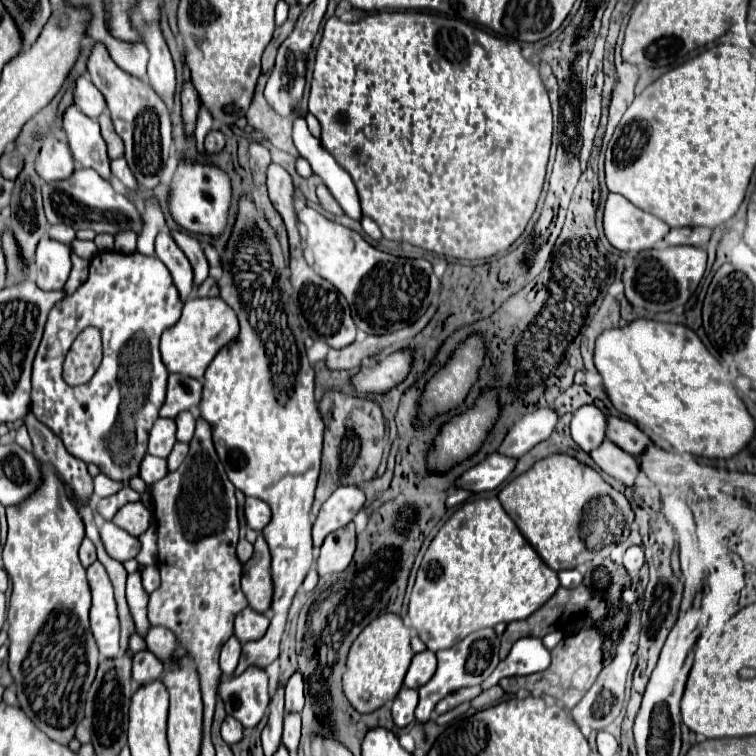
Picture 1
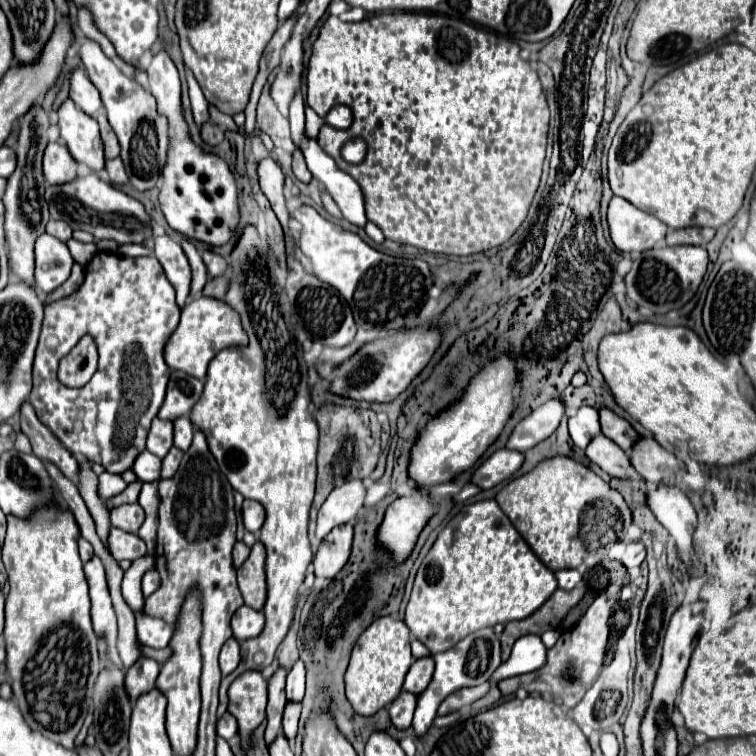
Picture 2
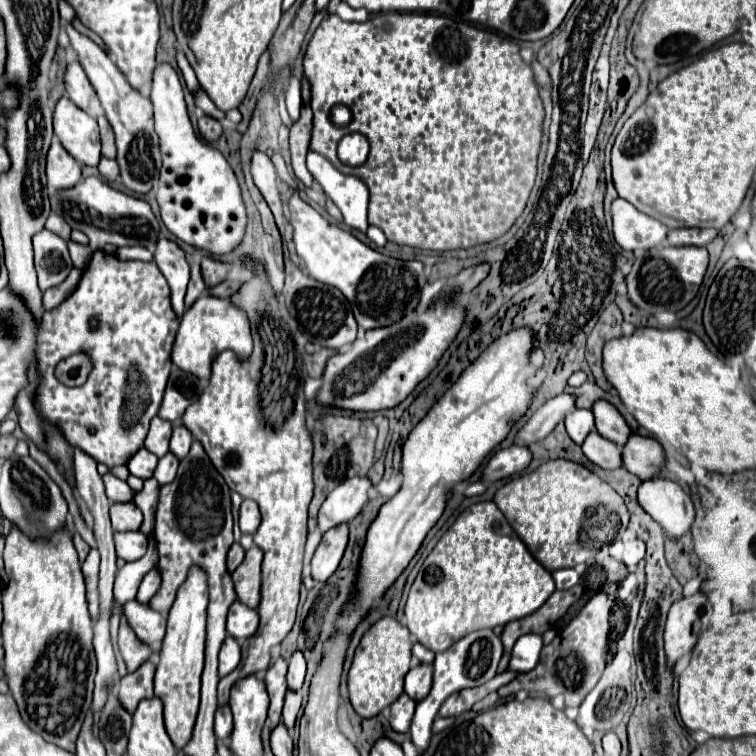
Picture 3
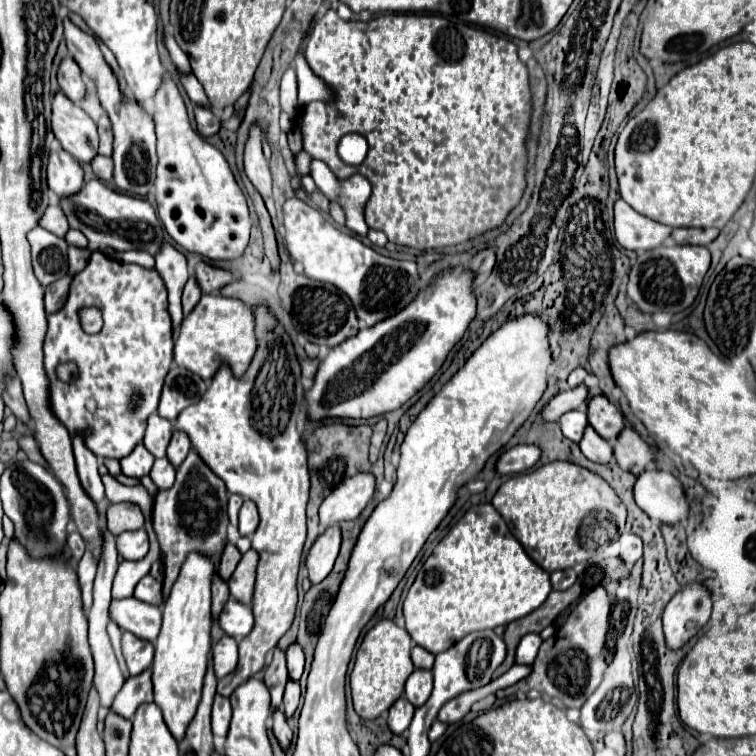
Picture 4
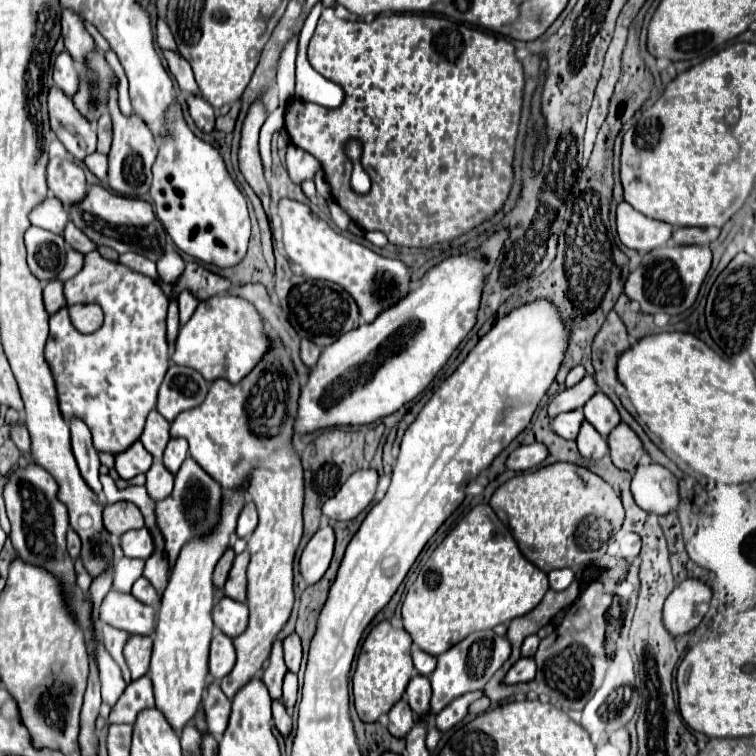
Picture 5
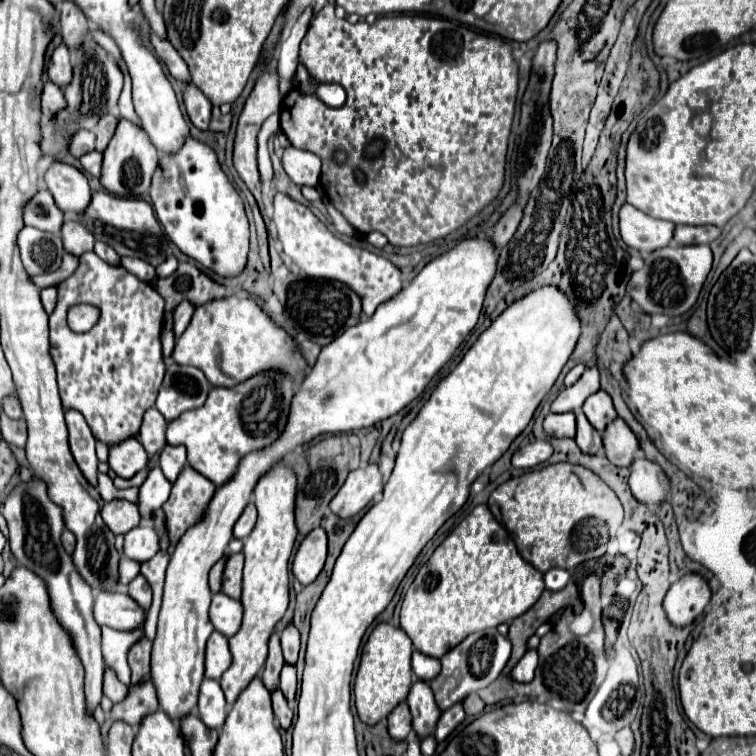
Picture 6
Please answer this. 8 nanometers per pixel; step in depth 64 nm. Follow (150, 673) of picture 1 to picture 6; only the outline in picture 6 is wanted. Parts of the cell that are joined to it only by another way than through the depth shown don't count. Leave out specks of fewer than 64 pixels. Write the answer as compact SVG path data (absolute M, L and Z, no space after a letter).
M150 680L132 684L126 698L120 704L114 704L108 720L110 722L126 722L132 728L138 728L140 720L148 714L148 712L156 712L158 710L158 700L156 700L156 692Z

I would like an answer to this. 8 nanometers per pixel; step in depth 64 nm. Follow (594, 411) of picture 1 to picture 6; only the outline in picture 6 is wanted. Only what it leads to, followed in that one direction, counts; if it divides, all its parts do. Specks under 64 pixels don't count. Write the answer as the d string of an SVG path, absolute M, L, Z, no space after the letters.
M548 414L544 420L546 434L554 438L574 438L576 436L576 414Z

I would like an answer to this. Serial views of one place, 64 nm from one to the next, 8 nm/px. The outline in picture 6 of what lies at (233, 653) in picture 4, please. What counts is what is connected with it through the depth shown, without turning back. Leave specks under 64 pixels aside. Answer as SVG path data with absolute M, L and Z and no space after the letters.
M212 632L206 644L206 678L220 680L220 676L232 664L232 654L228 648L228 638L220 632Z

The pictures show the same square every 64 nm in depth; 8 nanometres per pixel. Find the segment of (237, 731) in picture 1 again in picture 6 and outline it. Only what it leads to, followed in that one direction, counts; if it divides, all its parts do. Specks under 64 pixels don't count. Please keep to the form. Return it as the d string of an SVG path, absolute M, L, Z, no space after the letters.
M206 678L204 684L200 686L200 698L198 698L198 710L202 716L202 722L212 728L220 730L226 722L228 710L226 710L226 698L216 680Z

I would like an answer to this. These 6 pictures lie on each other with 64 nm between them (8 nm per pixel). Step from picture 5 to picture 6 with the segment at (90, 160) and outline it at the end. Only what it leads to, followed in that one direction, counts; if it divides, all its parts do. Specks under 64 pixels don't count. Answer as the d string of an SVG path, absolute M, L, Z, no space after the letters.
M96 150L88 152L88 154L84 154L80 158L80 162L82 162L82 168L86 172L90 172L96 178L100 178L100 170L102 170L102 154L100 152L96 152Z

